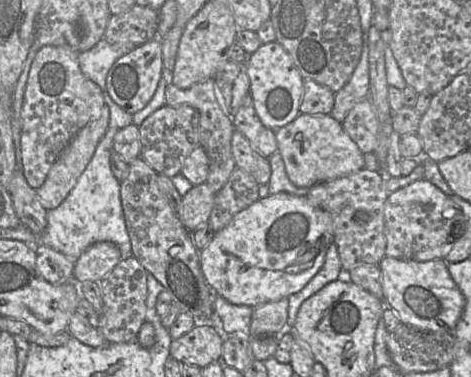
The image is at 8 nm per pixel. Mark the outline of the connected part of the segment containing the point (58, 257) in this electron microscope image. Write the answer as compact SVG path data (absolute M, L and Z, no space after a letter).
M43 244L37 245L36 267L40 275L52 285L61 285L74 280L74 263L64 254Z

